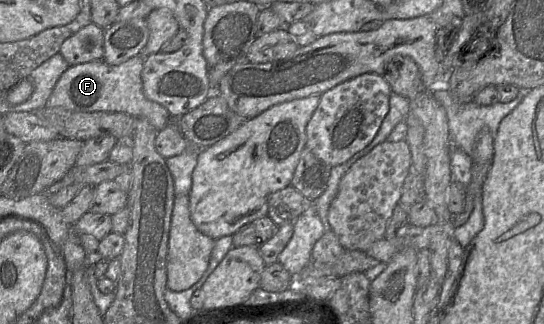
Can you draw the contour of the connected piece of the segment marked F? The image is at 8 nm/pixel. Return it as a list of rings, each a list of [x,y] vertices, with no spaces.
[[[137,55],[116,66],[108,65],[104,60],[70,66],[56,83],[46,106],[78,112],[127,113],[136,118],[148,119],[160,131],[170,123],[170,114],[165,107],[145,97],[142,81],[144,62],[144,56]]]

